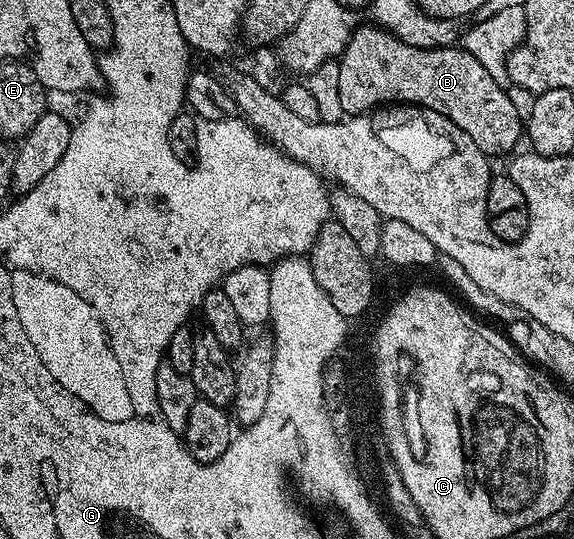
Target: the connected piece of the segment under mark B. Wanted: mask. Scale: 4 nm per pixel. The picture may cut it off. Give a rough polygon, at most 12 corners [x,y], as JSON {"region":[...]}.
{"region":[[359,25],[337,59],[343,115],[448,116],[509,155],[524,118],[457,45]]}

